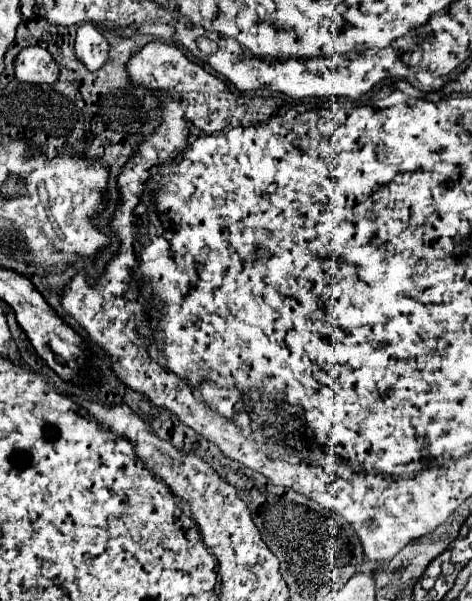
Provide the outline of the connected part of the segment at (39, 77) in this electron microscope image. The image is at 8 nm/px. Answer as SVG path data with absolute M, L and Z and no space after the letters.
M38 45L26 47L16 57L16 79L26 83L54 83L60 75L56 61Z

